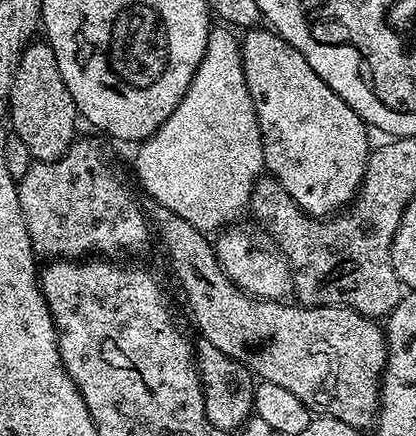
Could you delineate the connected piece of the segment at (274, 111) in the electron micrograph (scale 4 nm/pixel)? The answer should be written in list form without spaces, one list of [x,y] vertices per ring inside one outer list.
[[[251,27],[242,34],[243,70],[249,95],[253,99],[259,130],[263,136],[263,164],[266,172],[278,181],[289,196],[307,215],[315,218],[330,218],[344,207],[350,206],[356,190],[363,183],[367,170],[369,144],[368,126],[328,85],[321,75],[309,67],[305,55],[297,51],[279,33],[270,27]]]

